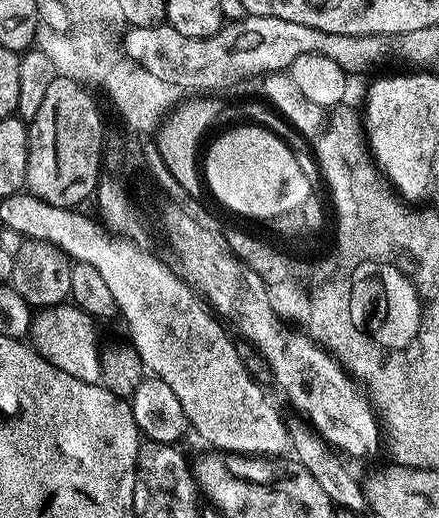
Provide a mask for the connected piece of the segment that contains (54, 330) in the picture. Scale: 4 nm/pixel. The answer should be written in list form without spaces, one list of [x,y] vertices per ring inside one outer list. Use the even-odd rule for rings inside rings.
[[[65,303],[50,308],[39,308],[33,314],[28,334],[29,344],[52,367],[60,367],[60,371],[68,371],[72,379],[81,381],[102,380],[102,356],[98,351],[98,329],[95,318],[84,310],[76,308],[73,303]]]

